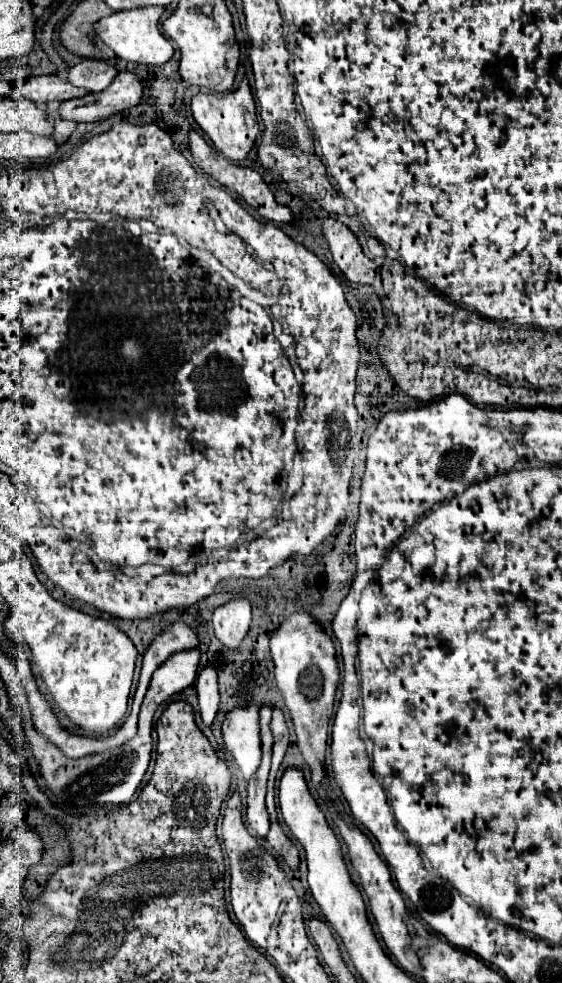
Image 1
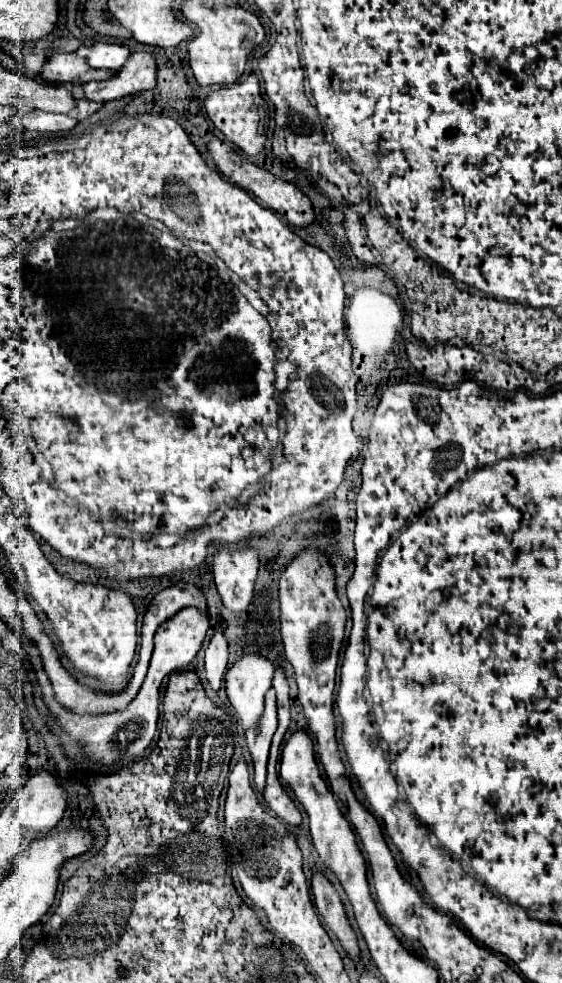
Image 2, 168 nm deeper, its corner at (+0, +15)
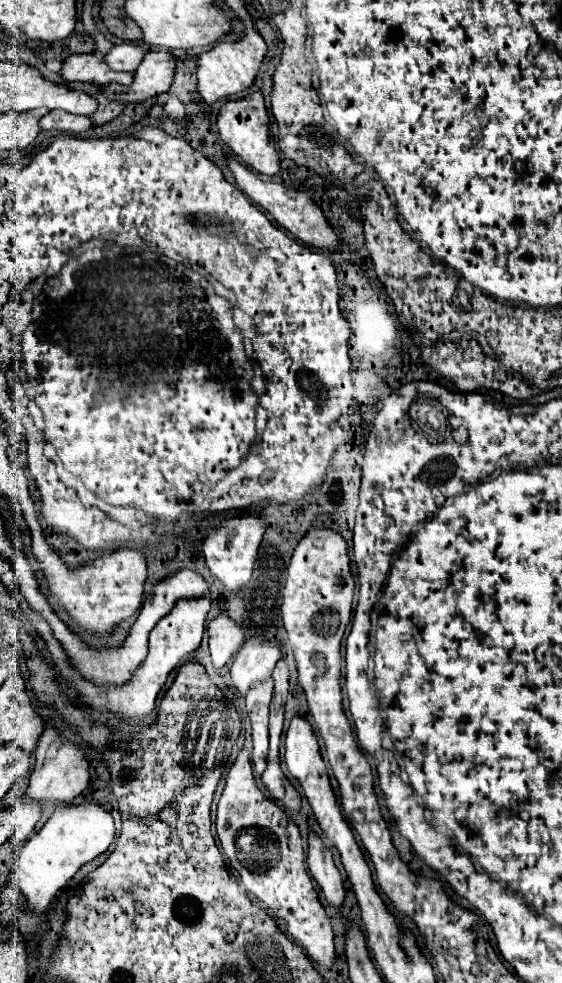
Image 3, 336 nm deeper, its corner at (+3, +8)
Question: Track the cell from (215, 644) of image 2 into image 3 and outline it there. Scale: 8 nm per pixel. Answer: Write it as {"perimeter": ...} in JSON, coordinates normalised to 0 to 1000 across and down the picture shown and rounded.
{"perimeter":[[[388,625],[381,631],[374,631],[370,645],[374,645],[374,665],[381,680],[395,682],[406,675],[409,667],[431,659],[434,639],[409,627]]]}

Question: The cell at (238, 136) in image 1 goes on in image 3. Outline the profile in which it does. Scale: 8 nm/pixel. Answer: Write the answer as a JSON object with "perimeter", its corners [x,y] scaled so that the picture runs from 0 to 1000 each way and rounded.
{"perimeter":[[[452,94],[431,102],[406,102],[391,110],[384,126],[388,126],[391,140],[416,153],[416,157],[423,157],[438,165],[438,169],[473,179],[488,179],[498,175],[498,159],[480,149],[480,120],[470,108],[466,94]]]}

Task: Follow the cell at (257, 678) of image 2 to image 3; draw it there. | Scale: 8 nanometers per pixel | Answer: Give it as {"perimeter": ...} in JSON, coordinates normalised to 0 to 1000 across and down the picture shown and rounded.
{"perimeter":[[[452,649],[441,651],[420,665],[413,675],[413,696],[416,700],[438,708],[441,700],[459,694],[480,690],[488,675],[502,669],[502,661],[488,655]]]}

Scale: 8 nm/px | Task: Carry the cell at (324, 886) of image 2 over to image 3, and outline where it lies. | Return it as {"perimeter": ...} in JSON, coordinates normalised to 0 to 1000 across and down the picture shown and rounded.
{"perimeter":[[[559,846],[548,848],[548,883],[559,895],[569,899],[584,918],[594,922],[609,922],[612,916],[609,891],[594,881],[591,865]]]}

